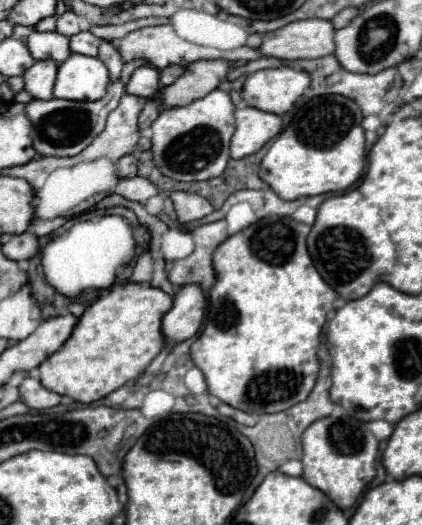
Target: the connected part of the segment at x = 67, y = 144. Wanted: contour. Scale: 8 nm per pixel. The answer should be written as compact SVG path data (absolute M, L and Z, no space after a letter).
M120 81L110 83L106 95L98 101L66 101L66 99L32 99L26 103L26 115L32 123L32 143L40 157L72 157L86 149L98 133L102 133L106 117L118 107L124 95L124 85Z

